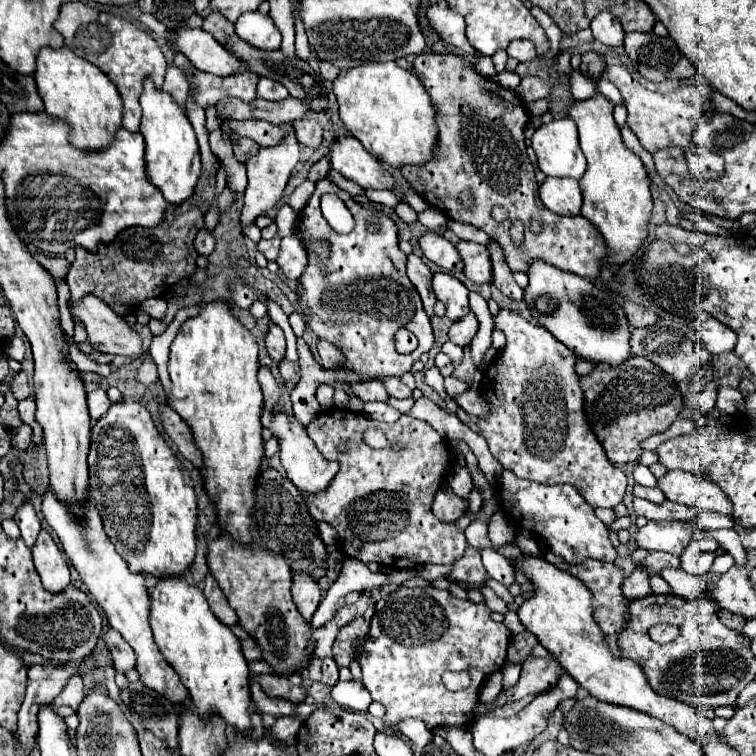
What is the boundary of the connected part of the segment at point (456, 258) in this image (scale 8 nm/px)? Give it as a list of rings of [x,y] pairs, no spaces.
[[[426,233],[420,239],[420,249],[424,251],[424,255],[432,263],[436,263],[438,267],[442,267],[444,271],[456,273],[456,271],[464,269],[464,263],[462,263],[462,257],[460,257],[458,249],[448,239],[444,239],[442,235]]]

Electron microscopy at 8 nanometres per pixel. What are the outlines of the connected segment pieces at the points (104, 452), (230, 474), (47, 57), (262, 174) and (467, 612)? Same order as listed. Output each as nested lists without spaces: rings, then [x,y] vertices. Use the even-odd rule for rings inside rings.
[[[124,397],[118,403],[112,403],[102,419],[94,421],[88,465],[90,493],[100,507],[108,537],[112,539],[116,551],[124,555],[128,567],[156,577],[184,573],[196,553],[196,493],[192,479],[180,467],[178,457],[158,433],[154,419],[142,401]]]
[[[208,301],[200,303],[200,313],[196,317],[188,317],[176,339],[170,347],[168,371],[172,379],[172,395],[168,397],[170,407],[192,427],[196,435],[196,445],[202,449],[204,467],[202,477],[210,499],[216,505],[218,523],[222,529],[242,543],[252,541],[250,525],[252,523],[252,483],[260,473],[260,461],[264,457],[264,441],[262,441],[262,389],[256,379],[258,373],[258,343],[256,337],[240,323],[240,319],[232,313],[232,307],[226,301]]]
[[[66,45],[58,49],[42,47],[36,57],[34,79],[48,115],[72,123],[72,143],[76,143],[76,147],[96,151],[96,147],[104,147],[104,143],[112,139],[112,131],[122,123],[122,99],[114,83],[98,67],[72,55],[72,49]]]
[[[288,133],[278,145],[274,147],[262,147],[254,157],[250,157],[246,161],[246,169],[248,169],[248,187],[246,187],[246,201],[242,207],[242,217],[240,223],[244,227],[252,225],[254,219],[260,213],[270,213],[272,209],[276,209],[278,201],[282,199],[284,187],[290,179],[290,173],[294,169],[294,165],[300,161],[300,149],[298,149],[298,139],[294,133]]]
[[[400,587],[398,591],[376,603],[376,611],[370,621],[370,633],[364,643],[366,653],[358,659],[362,667],[362,683],[370,691],[372,701],[384,705],[384,725],[394,733],[398,733],[398,723],[406,717],[422,719],[432,731],[438,727],[466,727],[474,719],[474,707],[478,705],[482,679],[486,679],[506,663],[510,637],[512,633],[504,623],[494,623],[490,619],[490,609],[486,605],[456,599],[448,591],[440,591],[436,587]],[[444,671],[468,671],[472,681],[466,689],[448,691],[440,681]]]

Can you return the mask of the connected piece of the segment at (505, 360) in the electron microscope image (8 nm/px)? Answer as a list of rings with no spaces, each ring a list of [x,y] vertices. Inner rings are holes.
[[[502,309],[496,325],[506,335],[506,347],[480,381],[480,393],[490,403],[490,411],[477,424],[492,455],[522,479],[546,485],[570,483],[582,489],[592,507],[618,505],[626,491],[626,475],[608,461],[584,419],[584,393],[574,373],[572,351],[544,327],[524,321],[514,311]]]

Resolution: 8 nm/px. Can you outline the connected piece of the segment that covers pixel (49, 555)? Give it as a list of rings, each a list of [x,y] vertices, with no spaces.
[[[48,531],[40,533],[40,539],[36,541],[36,547],[32,549],[32,557],[46,591],[62,593],[70,585],[68,563],[62,551],[58,549],[58,545],[52,541]]]

